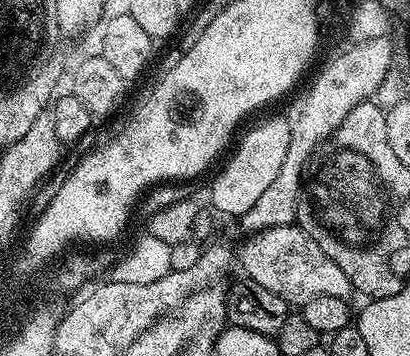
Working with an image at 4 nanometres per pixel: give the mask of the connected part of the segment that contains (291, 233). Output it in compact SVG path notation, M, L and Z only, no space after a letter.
M285 224L275 228L265 228L262 232L256 232L245 237L246 241L236 252L237 259L247 277L272 294L280 294L286 303L291 306L307 304L312 298L320 294L332 294L334 298L346 300L351 295L352 289L344 270L316 246L314 239L303 228L294 224Z

